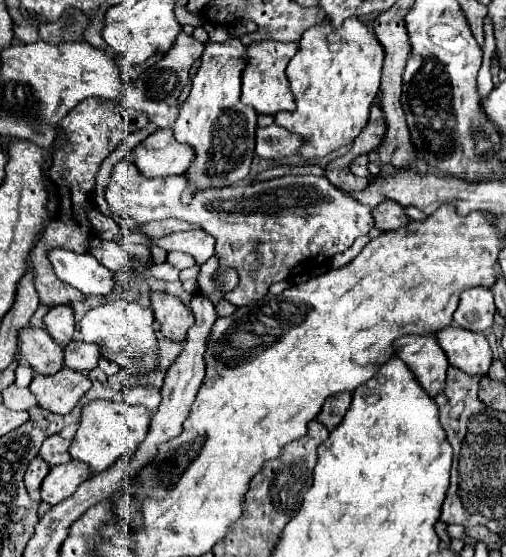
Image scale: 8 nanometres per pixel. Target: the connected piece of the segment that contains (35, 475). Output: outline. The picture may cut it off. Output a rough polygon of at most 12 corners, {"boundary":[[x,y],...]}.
{"boundary":[[40,456],[28,464],[24,484],[28,492],[40,490],[50,466]]}

